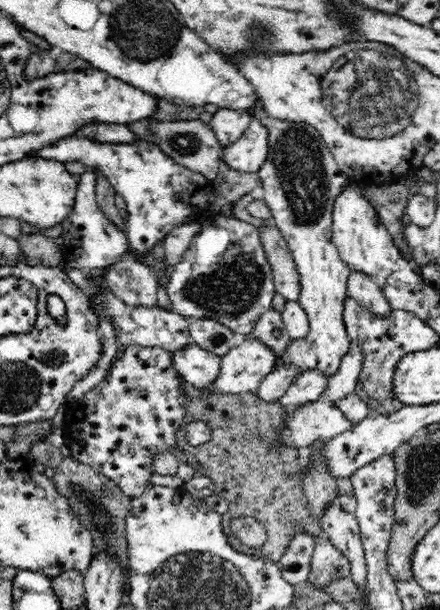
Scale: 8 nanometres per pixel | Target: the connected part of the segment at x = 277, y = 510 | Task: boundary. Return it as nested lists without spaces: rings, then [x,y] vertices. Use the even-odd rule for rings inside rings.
[[[181,390],[181,403],[183,403],[183,407],[185,407],[185,418],[183,418],[184,422],[186,424],[189,424],[191,422],[203,422],[207,425],[209,425],[209,427],[211,427],[211,438],[207,441],[204,442],[203,444],[200,444],[199,446],[194,447],[193,445],[187,443],[187,440],[183,440],[180,439],[178,441],[178,444],[175,444],[175,450],[173,450],[173,454],[180,460],[180,462],[186,462],[188,463],[190,466],[192,466],[194,468],[194,470],[197,472],[197,474],[201,474],[203,476],[208,476],[210,477],[211,480],[213,480],[213,484],[215,487],[214,492],[223,496],[223,498],[225,498],[225,500],[227,500],[227,502],[229,502],[229,509],[226,513],[222,514],[222,523],[223,523],[223,530],[225,531],[225,534],[227,535],[228,541],[231,543],[231,546],[241,552],[241,553],[245,553],[247,555],[253,555],[254,557],[265,557],[265,559],[269,559],[273,562],[279,562],[279,559],[281,558],[281,556],[283,556],[283,554],[285,553],[285,551],[287,550],[287,547],[289,546],[290,540],[297,534],[300,533],[302,530],[305,530],[307,533],[309,533],[309,535],[313,535],[315,536],[317,539],[320,539],[321,537],[323,537],[324,532],[323,532],[323,527],[321,527],[321,523],[320,521],[317,521],[317,519],[315,519],[315,517],[313,517],[313,513],[311,513],[311,511],[309,511],[309,507],[307,507],[307,501],[305,500],[305,493],[303,493],[303,487],[302,487],[302,480],[298,480],[298,472],[301,471],[301,467],[299,464],[299,454],[297,453],[297,448],[279,448],[279,450],[276,450],[276,448],[272,448],[272,446],[270,446],[270,444],[272,443],[272,440],[276,437],[276,433],[279,432],[279,428],[281,428],[281,426],[283,426],[283,422],[284,422],[284,416],[288,414],[288,409],[289,408],[285,408],[283,407],[283,405],[279,404],[279,400],[275,400],[275,401],[271,401],[271,402],[267,402],[261,398],[259,398],[259,395],[255,395],[255,393],[253,392],[248,392],[248,393],[241,393],[241,394],[212,394],[211,390],[201,390],[201,391],[209,391],[209,394],[201,394],[201,396],[199,396],[199,398],[197,398],[197,400],[193,400],[192,398],[190,398],[190,396],[188,396],[188,394],[186,394],[186,392],[184,392],[184,390]],[[239,515],[243,515],[243,516],[250,516],[253,517],[255,519],[257,519],[257,521],[259,521],[262,525],[263,528],[266,530],[266,535],[267,535],[267,540],[263,543],[263,546],[260,546],[259,549],[254,549],[253,547],[247,546],[245,544],[243,544],[237,537],[235,537],[235,535],[233,534],[233,531],[231,530],[230,524],[231,524],[231,520],[233,520],[233,518],[237,518]]]

